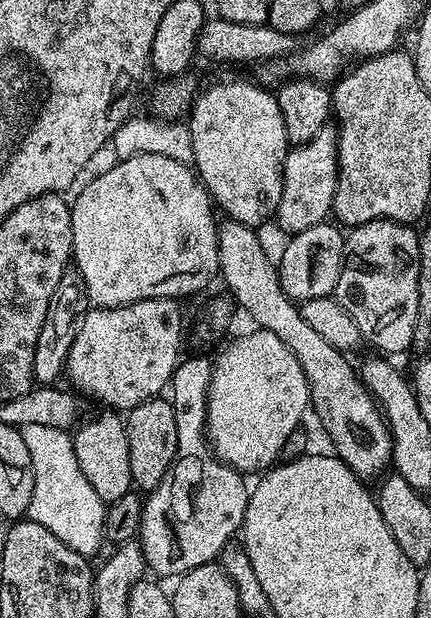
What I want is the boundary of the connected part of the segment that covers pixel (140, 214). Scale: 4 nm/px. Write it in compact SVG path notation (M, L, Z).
M137 154L130 158L114 161L110 170L102 172L98 178L93 178L77 194L77 199L72 199L71 228L73 229L73 256L75 268L83 276L83 284L87 288L87 296L94 307L110 310L116 306L126 306L139 300L148 298L176 298L184 299L184 294L197 294L212 278L219 274L219 244L217 243L218 215L215 213L215 203L209 197L201 179L188 165L179 163L178 160L169 160L167 156Z

